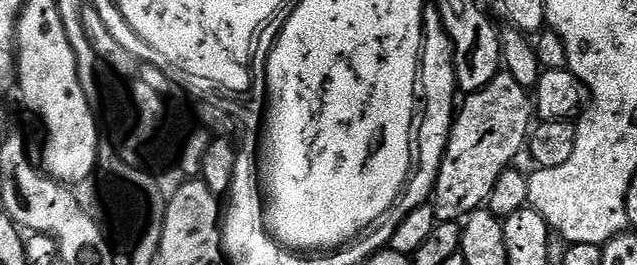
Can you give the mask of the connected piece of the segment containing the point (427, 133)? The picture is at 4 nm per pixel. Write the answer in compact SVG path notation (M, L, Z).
M433 21L433 29L424 29L423 33L423 48L419 66L419 89L423 94L425 118L422 119L421 125L419 121L421 146L418 144L415 149L415 172L410 176L403 190L409 196L409 201L397 213L397 224L403 223L403 219L407 219L407 215L411 215L411 211L426 208L430 204L433 188L439 175L439 167L443 163L443 155L449 142L449 132L453 130L455 102L459 97L455 54L451 48L450 38L446 36L445 24L441 21Z

